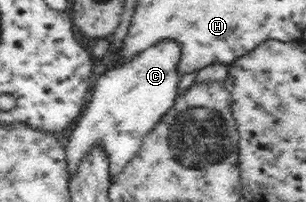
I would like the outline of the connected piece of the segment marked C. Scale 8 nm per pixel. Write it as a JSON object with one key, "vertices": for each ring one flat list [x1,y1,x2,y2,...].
{"vertices":[[173,39,162,40,135,56,130,63,110,69,96,78,92,99,76,120,76,127,66,143,66,172,68,179,74,175,78,163,94,147,106,151,109,163,110,183,132,159,142,143,142,138,157,125,166,111,176,102,178,62,181,47]]}

